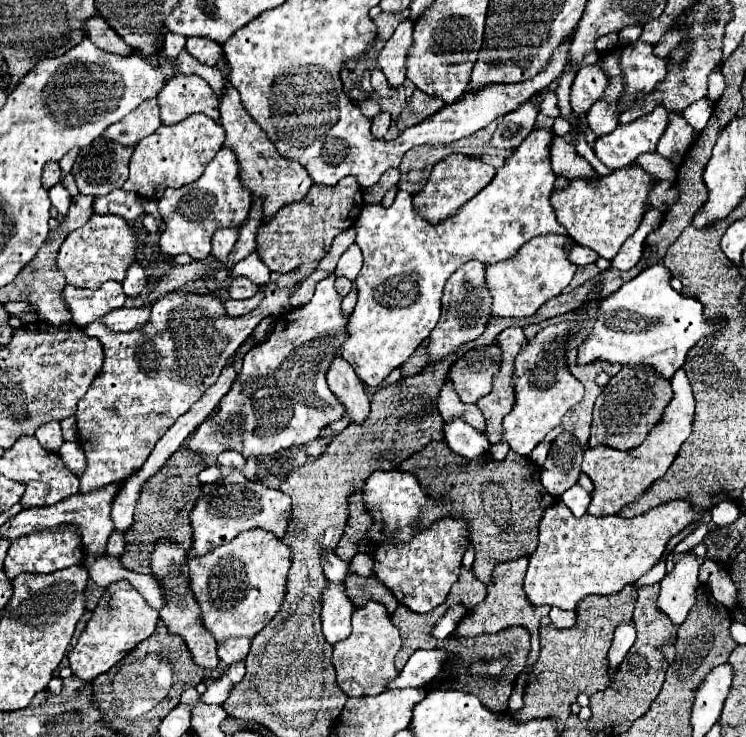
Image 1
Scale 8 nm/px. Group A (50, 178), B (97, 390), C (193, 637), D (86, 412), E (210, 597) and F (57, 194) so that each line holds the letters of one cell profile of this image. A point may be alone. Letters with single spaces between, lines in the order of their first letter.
A
B D
C
E
F

